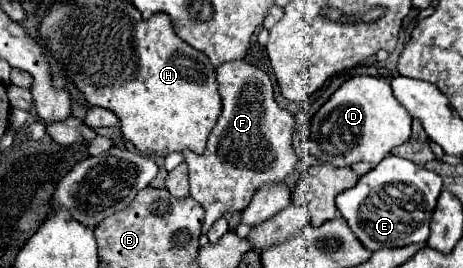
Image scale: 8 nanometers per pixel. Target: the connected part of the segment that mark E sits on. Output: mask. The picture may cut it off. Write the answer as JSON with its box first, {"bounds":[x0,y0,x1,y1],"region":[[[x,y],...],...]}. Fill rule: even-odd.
{"bounds":[336,156,442,252],"region":[[[386,156],[376,168],[364,174],[356,186],[336,196],[336,208],[348,222],[360,244],[374,252],[380,248],[398,248],[414,242],[426,242],[430,220],[442,192],[442,178],[398,156]]]}

